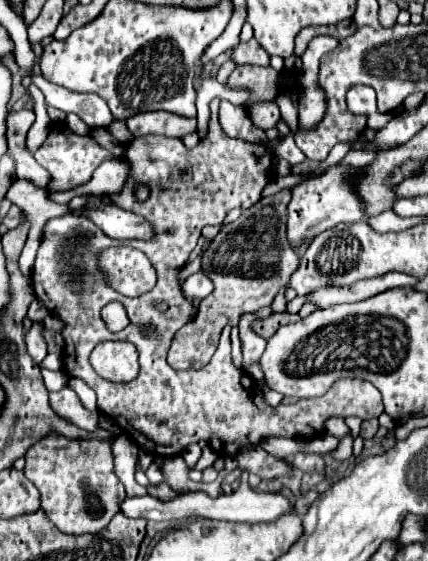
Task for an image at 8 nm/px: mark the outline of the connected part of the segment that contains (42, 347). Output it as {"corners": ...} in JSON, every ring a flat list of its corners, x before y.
{"corners":[[35,322,35,324,31,326,27,338,25,338,25,340,27,340,27,350,29,350,31,358,33,358,37,364,41,364,43,358,47,356,47,344,45,344,45,340,43,340,43,336,41,336,41,328,43,328,43,324]]}

